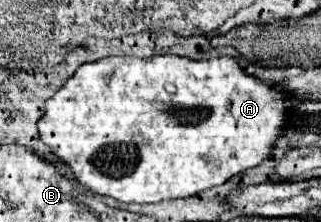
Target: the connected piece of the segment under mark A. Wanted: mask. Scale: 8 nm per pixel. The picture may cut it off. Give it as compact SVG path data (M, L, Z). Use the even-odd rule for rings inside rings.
M111 56L101 58L97 62L89 62L77 68L77 72L65 82L65 86L47 100L45 114L39 120L39 136L45 144L51 146L53 154L75 174L77 182L93 190L95 194L115 198L119 202L161 202L161 200L175 200L175 198L189 198L195 196L207 188L221 186L229 178L259 166L265 158L271 156L277 138L281 136L281 130L287 128L287 118L293 110L291 94L285 92L285 88L279 88L277 84L269 80L261 80L253 74L247 74L237 60L229 56L213 58L213 60L189 60L181 56L151 56L151 58L135 58L135 56Z

